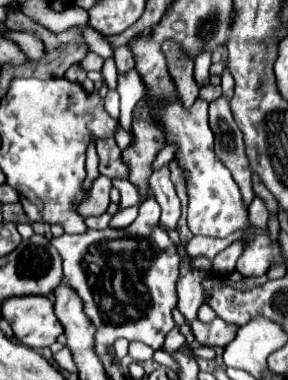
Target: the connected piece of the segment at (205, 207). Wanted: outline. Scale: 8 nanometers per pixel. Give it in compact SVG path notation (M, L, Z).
M176 98L168 106L156 110L154 118L160 120L160 124L166 128L168 142L178 144L176 160L178 164L182 164L184 170L190 172L190 178L186 180L188 198L190 198L188 206L190 232L194 236L226 238L228 234L246 228L250 222L248 222L248 210L240 198L240 188L234 182L230 170L214 154L214 134L208 126L208 102L198 98L190 110L184 110L180 98Z

